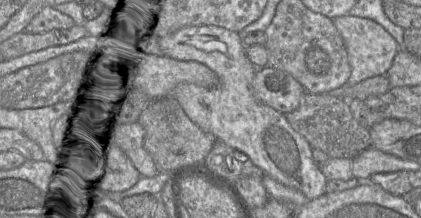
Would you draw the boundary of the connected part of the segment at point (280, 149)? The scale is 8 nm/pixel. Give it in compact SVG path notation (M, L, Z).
M207 25L173 29L145 41L159 41L161 56L164 58L196 61L217 75L219 82L215 87L182 83L170 93L188 118L201 130L244 153L264 174L286 187L302 192L308 200L326 193L328 179L313 160L312 148L307 140L291 127L284 114L261 103L255 96L255 67L246 56L239 33Z

